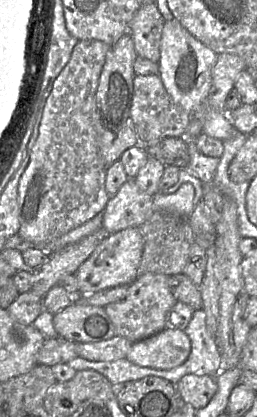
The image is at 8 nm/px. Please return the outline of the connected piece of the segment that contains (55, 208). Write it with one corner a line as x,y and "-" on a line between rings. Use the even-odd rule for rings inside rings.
98,40
79,41
74,46
68,63
54,81
45,103
39,135
18,185
20,226
17,234
33,245
47,243
87,222
104,211
110,198
105,189
106,167
100,157
92,118
99,78
111,46

